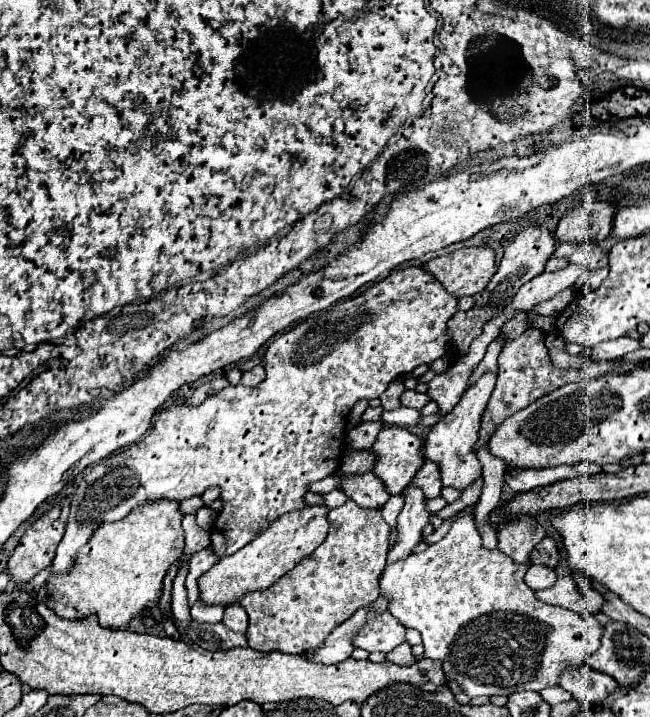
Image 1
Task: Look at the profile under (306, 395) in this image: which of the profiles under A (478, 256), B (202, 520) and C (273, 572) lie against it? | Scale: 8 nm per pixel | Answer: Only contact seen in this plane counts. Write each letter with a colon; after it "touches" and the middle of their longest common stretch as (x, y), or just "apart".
A: touches (440, 282)
B: touches (214, 522)
C: touches (262, 531)

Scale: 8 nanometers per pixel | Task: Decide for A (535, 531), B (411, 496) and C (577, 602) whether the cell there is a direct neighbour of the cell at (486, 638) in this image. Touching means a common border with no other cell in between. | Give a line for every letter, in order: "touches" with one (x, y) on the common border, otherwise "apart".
A: touches (511, 558)
B: touches (398, 561)
C: touches (561, 606)

